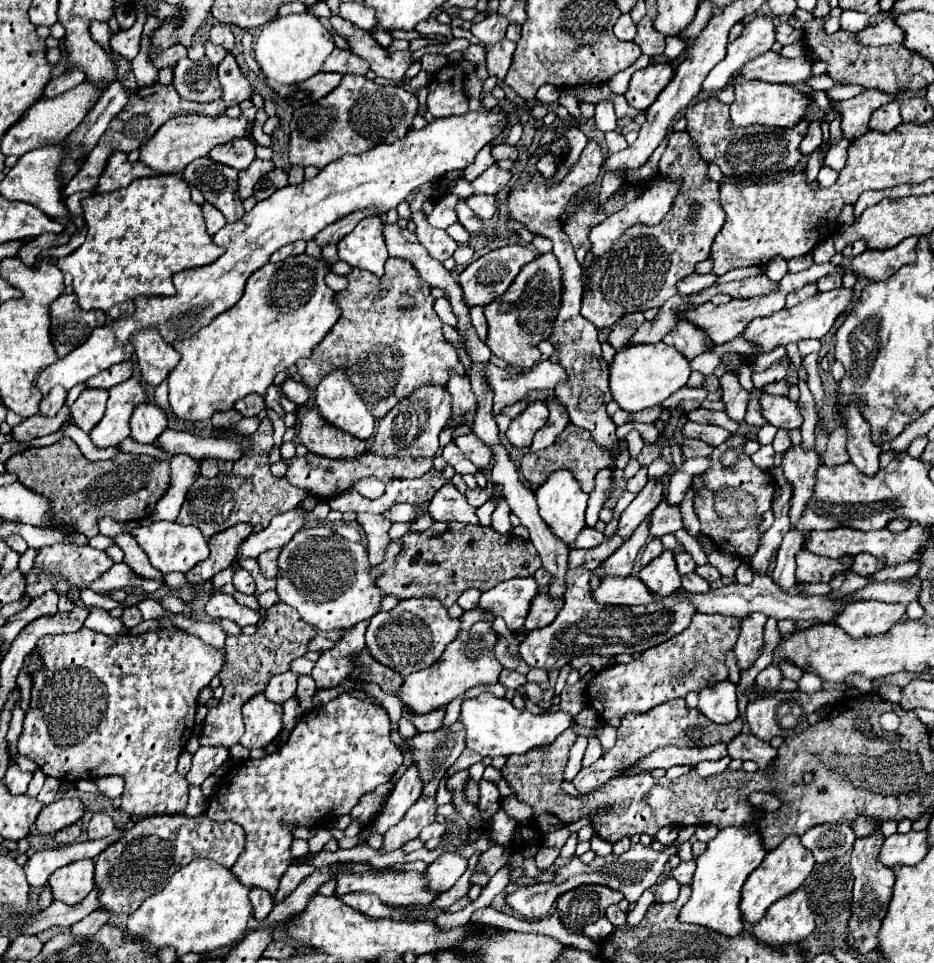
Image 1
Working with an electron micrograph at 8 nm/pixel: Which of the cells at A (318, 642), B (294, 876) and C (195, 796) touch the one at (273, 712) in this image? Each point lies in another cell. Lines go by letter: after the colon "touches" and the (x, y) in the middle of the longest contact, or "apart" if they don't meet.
A: apart
B: apart
C: apart

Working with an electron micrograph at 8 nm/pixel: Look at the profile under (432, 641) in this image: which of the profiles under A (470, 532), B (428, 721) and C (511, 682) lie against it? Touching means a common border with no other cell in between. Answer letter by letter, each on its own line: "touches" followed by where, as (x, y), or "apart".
A: touches (425, 597)
B: apart
C: apart

